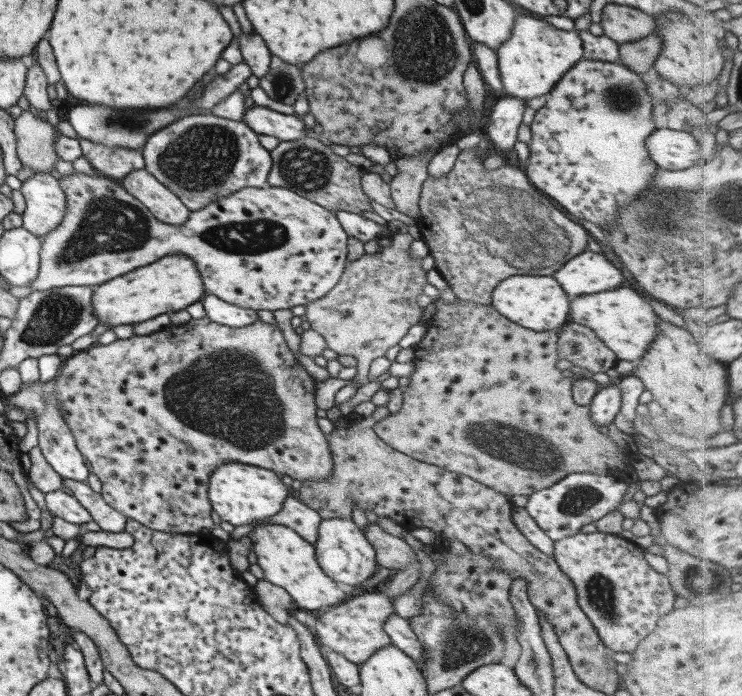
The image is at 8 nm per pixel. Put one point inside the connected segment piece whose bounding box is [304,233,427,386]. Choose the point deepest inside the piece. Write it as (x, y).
(373, 304)

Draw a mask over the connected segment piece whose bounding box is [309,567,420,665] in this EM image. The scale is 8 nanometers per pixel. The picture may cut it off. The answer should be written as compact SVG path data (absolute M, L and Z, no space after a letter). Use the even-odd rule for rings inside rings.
M407 567L397 571L385 592L367 590L360 595L355 595L338 605L323 610L310 619L309 626L315 630L317 642L327 646L329 650L336 652L353 664L360 665L371 656L372 652L379 648L391 645L389 635L382 629L385 619L393 614L391 597L396 597L407 592L417 582L420 570L415 567Z

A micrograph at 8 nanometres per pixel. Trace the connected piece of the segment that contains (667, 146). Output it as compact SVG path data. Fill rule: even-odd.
M656 128L644 138L649 158L659 169L683 170L701 158L710 160L717 154L717 141L713 137Z

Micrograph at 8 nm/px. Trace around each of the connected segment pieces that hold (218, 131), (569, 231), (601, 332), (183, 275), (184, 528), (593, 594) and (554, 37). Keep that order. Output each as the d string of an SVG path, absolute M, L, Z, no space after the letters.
M209 114L187 116L159 132L151 134L141 148L144 169L151 173L165 188L168 188L190 210L203 208L213 200L221 200L241 188L261 188L267 185L266 176L271 170L269 151L259 144L257 135L243 120L235 122Z
M467 149L458 151L457 158L451 170L443 177L427 177L421 185L418 198L420 210L417 225L421 228L435 230L437 234L445 236L445 244L439 256L433 254L434 268L438 272L471 272L471 274L447 274L442 276L445 284L449 286L454 295L461 300L471 301L477 304L489 305L493 289L508 276L552 276L552 274L564 263L579 254L585 248L587 234L585 229L563 212L563 207L553 204L550 198L538 191L528 180L522 168L505 163L493 170L483 169L483 163L479 150Z
M631 288L577 296L570 300L568 306L568 322L589 328L619 360L637 362L659 332L657 314L653 314L647 301L635 294Z
M171 254L157 259L151 264L134 268L131 272L95 285L92 289L91 310L99 325L106 325L109 329L117 325L135 325L145 320L151 320L159 314L170 314L185 309L189 304L197 302L203 294L203 283L195 263L181 254Z
M206 317L189 320L181 326L169 324L163 330L146 335L132 335L125 340L116 339L107 346L94 344L91 347L74 352L69 358L62 358L63 367L55 380L53 394L56 395L58 411L74 436L75 446L84 461L89 462L93 483L99 487L102 499L115 510L131 517L139 524L154 531L172 533L197 533L215 527L211 521L210 501L206 495L208 478L211 471L221 463L231 461L265 468L278 476L287 474L293 480L319 480L332 474L331 452L325 442L326 436L317 425L317 410L314 401L314 380L303 370L297 359L287 348L282 333L276 326L265 322L253 322L243 328L234 328L215 322Z
M599 531L595 533L577 533L573 536L568 536L567 538L562 538L561 540L556 540L553 543L552 557L557 563L557 566L560 568L560 571L563 572L565 576L572 582L573 587L575 588L576 601L579 605L579 608L583 611L583 614L589 619L591 626L595 629L597 636L602 640L602 643L609 649L611 652L628 652L632 653L637 646L637 643L640 640L643 640L656 625L657 619L666 612L669 612L673 607L680 603L680 601L675 596L670 583L666 575L657 573L655 570L649 567L649 564L645 559L643 559L642 548L635 545L631 541L620 537L619 535L605 534Z
M517 13L507 40L494 51L502 89L508 96L526 100L536 96L545 96L555 86L563 73L582 58L582 42L575 30L563 31L546 23L538 16L523 16Z

